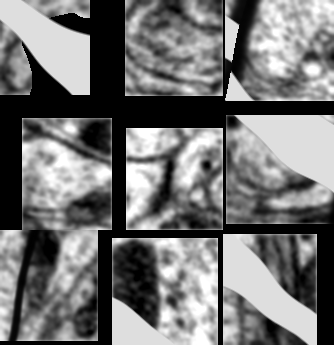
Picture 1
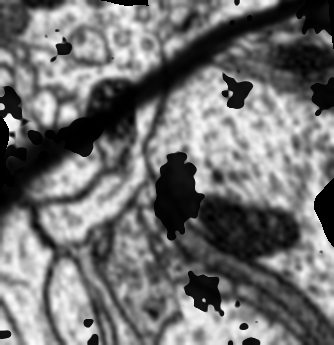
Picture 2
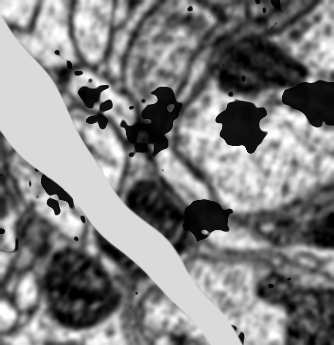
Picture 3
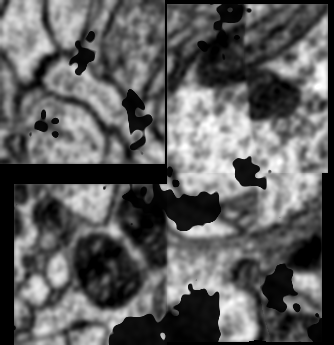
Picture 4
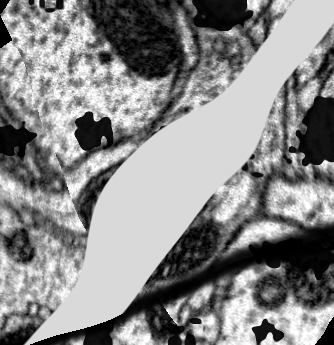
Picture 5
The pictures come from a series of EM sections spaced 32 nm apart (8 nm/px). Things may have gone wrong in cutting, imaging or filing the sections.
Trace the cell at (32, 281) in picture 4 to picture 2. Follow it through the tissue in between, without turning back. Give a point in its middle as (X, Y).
(45, 107)

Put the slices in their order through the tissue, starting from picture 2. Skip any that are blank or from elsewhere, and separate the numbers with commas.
2, 4, 3, 1, 5

